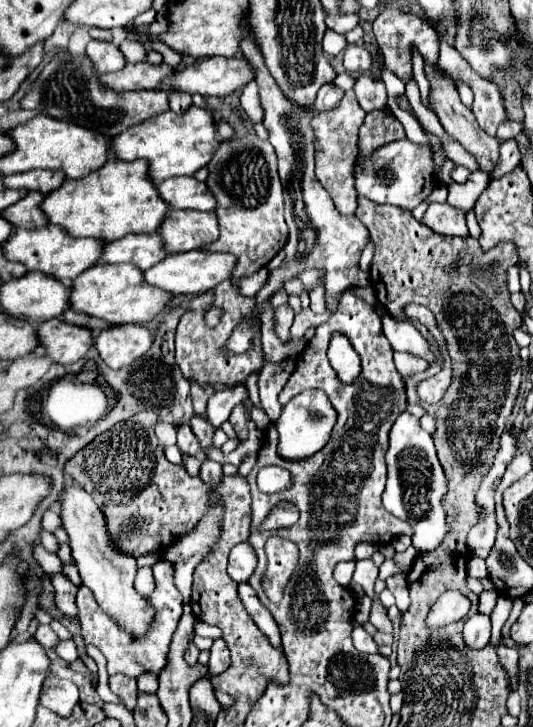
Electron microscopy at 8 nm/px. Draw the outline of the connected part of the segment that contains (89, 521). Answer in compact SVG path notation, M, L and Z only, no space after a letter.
M65 488L63 490L63 502L61 502L61 518L63 518L63 528L69 534L69 546L73 560L79 568L83 584L95 594L97 604L105 610L105 614L119 624L119 628L133 638L143 636L153 618L155 610L153 604L149 602L147 596L139 594L135 590L135 572L137 564L135 558L127 552L123 552L115 542L111 540L107 532L107 522L103 516L103 510L93 502L93 498L83 490L83 488Z

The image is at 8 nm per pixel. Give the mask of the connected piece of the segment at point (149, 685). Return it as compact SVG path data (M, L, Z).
M145 672L137 678L137 686L141 692L155 692L157 690L157 676L153 672Z

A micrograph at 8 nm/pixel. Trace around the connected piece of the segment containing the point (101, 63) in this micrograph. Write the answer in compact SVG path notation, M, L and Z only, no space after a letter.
M91 40L87 44L87 54L93 60L97 72L107 74L107 72L117 72L125 66L125 56L113 42L101 42L101 40Z

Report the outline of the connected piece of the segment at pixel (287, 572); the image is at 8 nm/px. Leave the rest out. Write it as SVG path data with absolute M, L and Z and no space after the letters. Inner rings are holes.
M273 534L265 544L265 552L267 552L267 570L263 574L261 584L267 598L271 602L279 602L283 598L283 590L287 582L291 580L297 568L299 550L293 542Z

